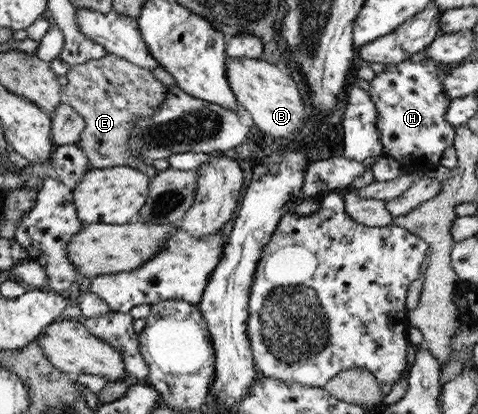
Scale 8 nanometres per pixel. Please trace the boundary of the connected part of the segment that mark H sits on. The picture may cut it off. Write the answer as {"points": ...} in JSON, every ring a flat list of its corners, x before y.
{"points":[[419,51,397,64,385,64,383,70,375,74,370,81,368,93,377,113,376,129,382,144,382,154,393,158,403,173,426,173,432,170,435,166,439,166,445,149,453,146,455,129,445,120,450,100,441,86,443,68,446,72,449,67,437,64,425,52]]}

